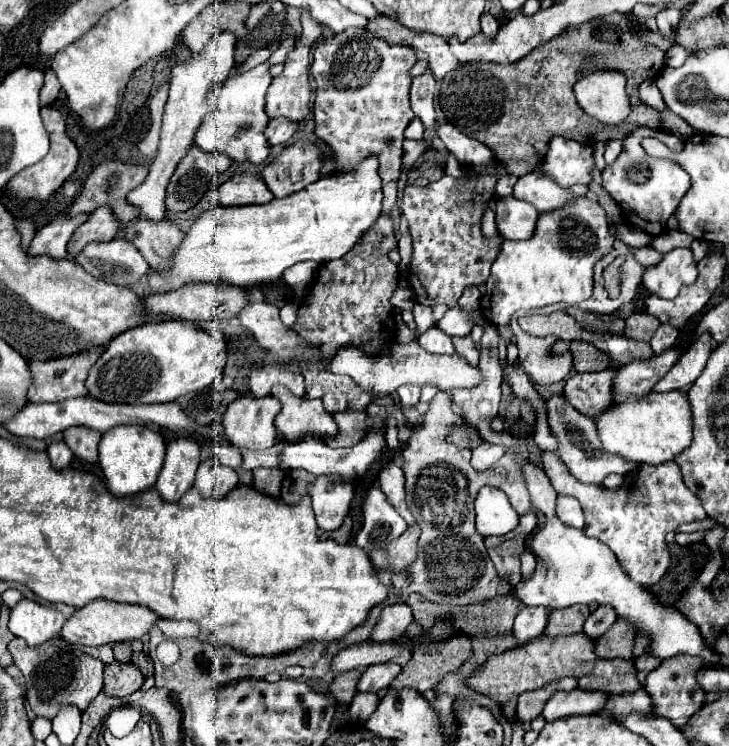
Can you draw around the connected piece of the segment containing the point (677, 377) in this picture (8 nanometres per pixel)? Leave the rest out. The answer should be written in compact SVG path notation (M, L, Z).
M708 331L696 337L696 341L686 347L676 365L668 371L668 375L654 387L654 391L680 391L682 387L692 385L708 361L708 355L712 351L710 341L712 335Z

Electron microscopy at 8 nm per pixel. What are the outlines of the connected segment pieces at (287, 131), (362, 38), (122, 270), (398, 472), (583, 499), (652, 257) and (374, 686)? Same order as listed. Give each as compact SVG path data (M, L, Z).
M274 119L268 123L268 127L264 129L264 135L268 139L270 145L286 145L288 139L294 135L296 131L296 123L286 121L286 119Z
M346 29L314 45L310 67L316 79L314 135L332 149L338 171L350 171L374 155L380 161L382 185L400 181L404 129L414 119L410 109L410 69L416 61L414 47L388 43L368 29Z
M118 237L108 243L88 243L74 257L74 263L84 267L90 275L98 279L124 287L134 287L142 283L140 279L144 279L150 269L140 251Z
M390 461L382 471L380 471L380 489L384 491L384 495L388 497L388 501L392 503L392 507L396 509L396 513L408 523L408 525L414 525L414 517L412 513L408 511L406 507L406 501L404 501L404 471L398 463Z
M542 453L542 467L558 495L572 495L580 501L586 519L584 533L606 543L616 553L630 579L644 587L656 585L668 571L670 553L666 533L676 531L682 523L706 519L700 499L684 487L680 467L674 461L655 466L639 464L625 475L623 484L616 491L576 481L568 467L552 453Z
M640 247L640 249L634 249L634 259L642 265L642 267L648 267L648 265L656 265L660 261L662 253L658 253L656 249L652 247Z
M384 663L384 665L372 665L364 671L358 683L358 691L382 691L388 689L390 683L400 675L402 667L396 663Z

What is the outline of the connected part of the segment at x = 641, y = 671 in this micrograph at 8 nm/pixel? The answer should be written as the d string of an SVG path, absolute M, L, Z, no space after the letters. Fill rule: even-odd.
M644 653L642 657L638 657L638 659L634 661L634 665L636 665L638 681L644 685L644 683L646 683L646 677L648 677L648 673L650 673L650 671L654 671L654 669L660 665L660 661L658 661L656 657L650 657L648 653Z

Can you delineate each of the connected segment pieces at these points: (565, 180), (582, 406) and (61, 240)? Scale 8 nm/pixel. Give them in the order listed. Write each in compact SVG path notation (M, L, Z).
M554 137L548 143L548 153L538 165L538 173L568 189L578 183L590 183L590 167L592 147L584 147L564 137Z
M614 369L598 373L574 373L566 383L566 399L586 417L594 417L612 403Z
M86 213L80 215L58 215L52 223L48 223L46 227L42 227L36 237L30 243L28 253L30 255L48 255L54 259L62 259L66 257L66 245L72 237L72 233L76 231L78 225L82 225L88 219Z

